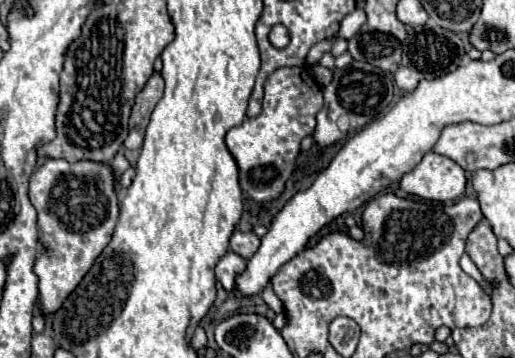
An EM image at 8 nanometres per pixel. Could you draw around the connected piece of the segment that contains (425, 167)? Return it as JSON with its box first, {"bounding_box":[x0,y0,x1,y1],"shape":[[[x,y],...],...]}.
{"bounding_box":[401,151,465,201],"shape":[[[429,151],[401,179],[405,193],[429,201],[453,201],[465,193],[465,171],[451,159]]]}

